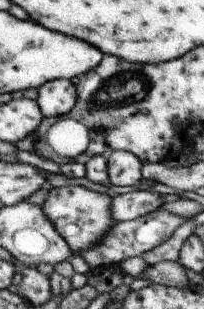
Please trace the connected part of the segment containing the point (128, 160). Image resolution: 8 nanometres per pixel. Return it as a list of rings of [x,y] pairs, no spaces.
[[[116,150],[107,159],[107,184],[130,186],[141,180],[141,167],[138,158],[130,152]]]

